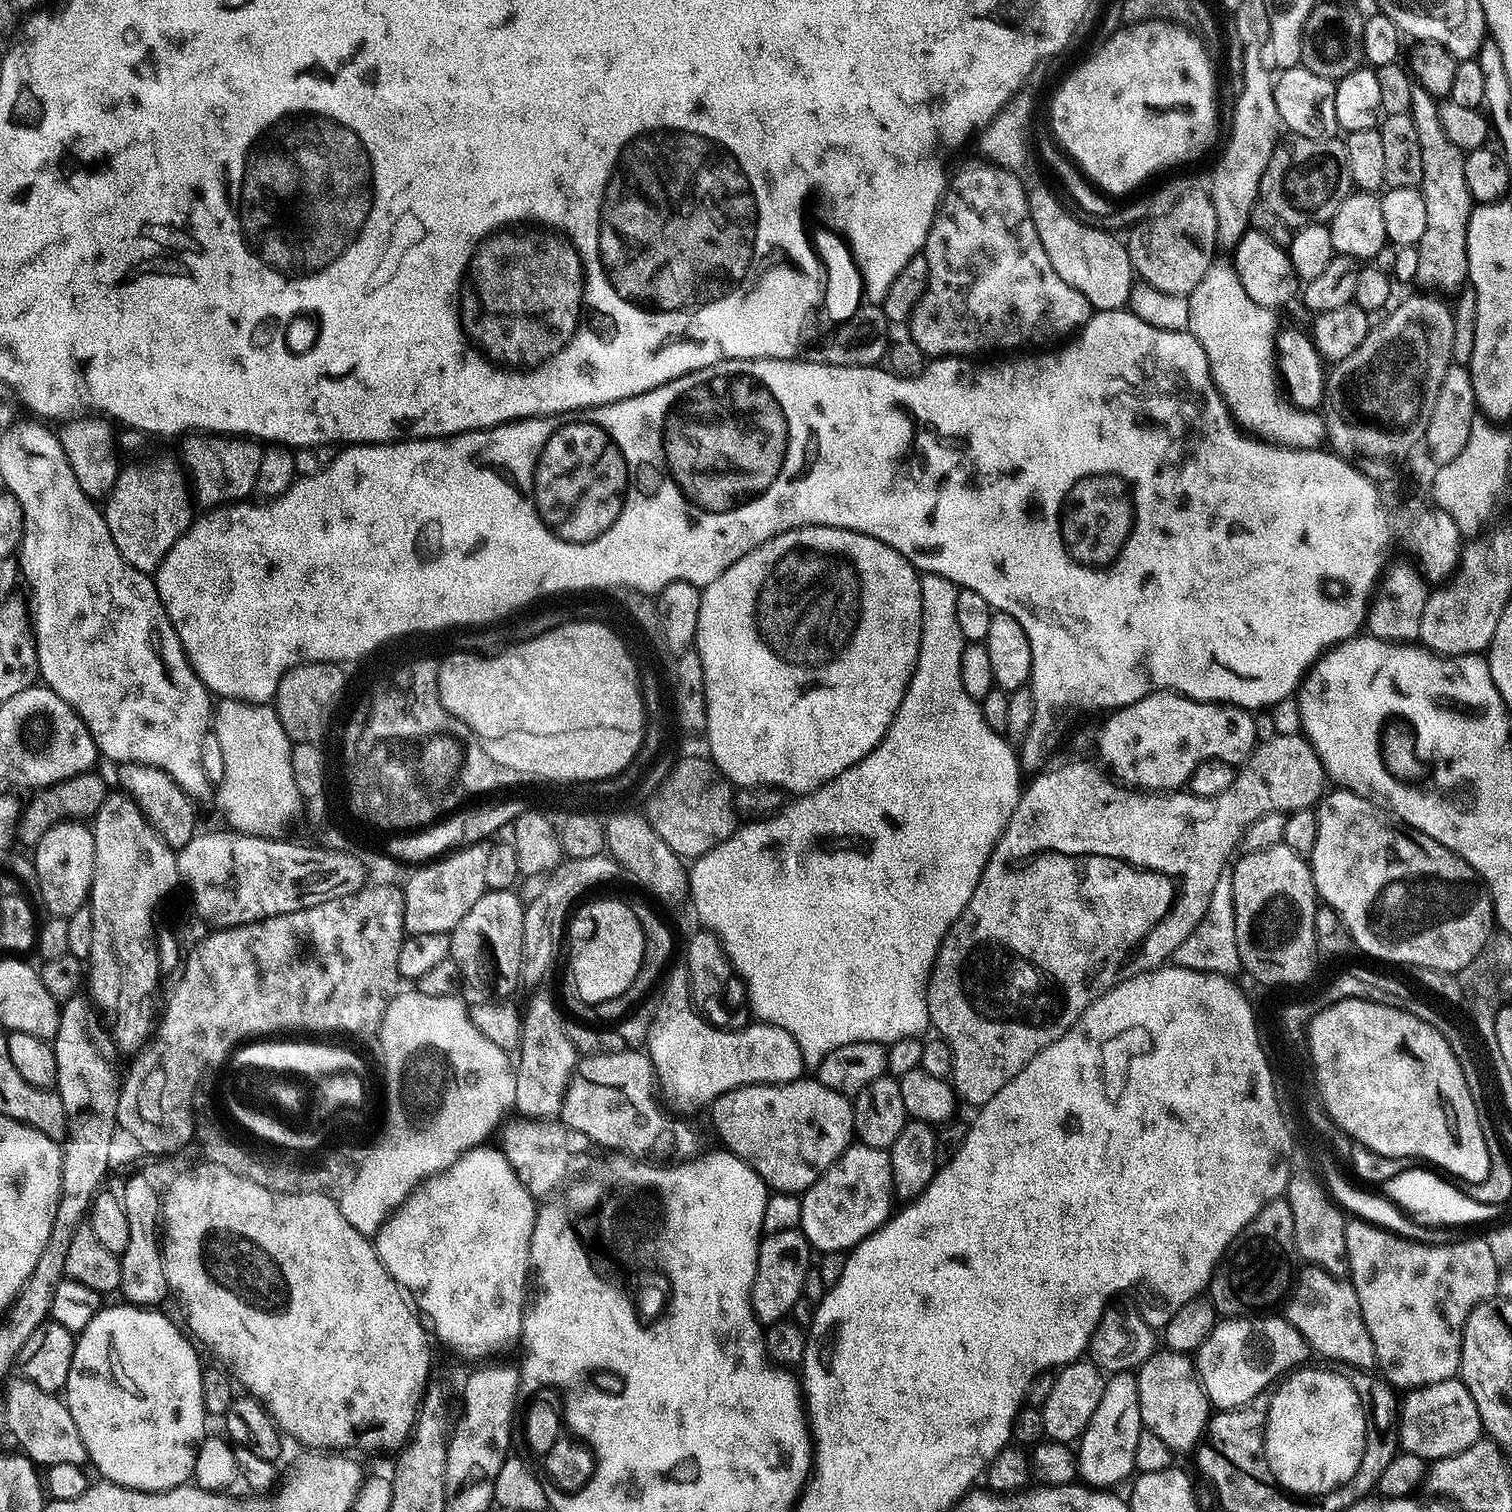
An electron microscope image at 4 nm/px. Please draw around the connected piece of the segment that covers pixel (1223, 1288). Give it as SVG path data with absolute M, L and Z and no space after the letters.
M1287 1199L1272 1200L1242 1229L1232 1244L1220 1257L1220 1263L1212 1271L1212 1279L1206 1289L1207 1299L1212 1301L1217 1313L1224 1318L1251 1318L1273 1311L1276 1303L1289 1295L1298 1272L1298 1257L1294 1242L1294 1210L1290 1210Z

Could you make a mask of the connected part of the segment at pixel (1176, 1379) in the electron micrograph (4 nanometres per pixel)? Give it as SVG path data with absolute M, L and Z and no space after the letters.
M1157 1350L1151 1358L1141 1364L1135 1373L1138 1382L1138 1402L1140 1403L1140 1422L1145 1429L1148 1428L1168 1448L1177 1448L1184 1452L1195 1449L1198 1441L1204 1435L1204 1429L1210 1419L1210 1405L1207 1396L1204 1395L1204 1387L1196 1375L1196 1365L1191 1355L1182 1352L1170 1352Z

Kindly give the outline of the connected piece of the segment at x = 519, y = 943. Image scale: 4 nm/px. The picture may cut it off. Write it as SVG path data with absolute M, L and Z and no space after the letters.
M488 890L470 907L455 929L450 933L452 938L452 959L460 968L465 981L472 980L476 988L485 988L485 993L496 998L508 998L520 981L520 963L523 960L523 916L525 903L512 890Z

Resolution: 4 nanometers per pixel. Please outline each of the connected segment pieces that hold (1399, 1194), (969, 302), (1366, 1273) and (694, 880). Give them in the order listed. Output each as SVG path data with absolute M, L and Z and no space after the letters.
M1419 1166L1406 1170L1383 1183L1382 1192L1388 1199L1407 1212L1413 1220L1431 1227L1465 1227L1464 1224L1478 1224L1499 1216L1501 1205L1474 1200L1461 1187L1442 1177L1431 1169Z
M980 162L977 168L964 168L957 176L955 173L951 177L948 190L940 205L940 211L928 235L932 239L932 260L928 263L930 270L928 289L932 292L932 358L945 356L972 358L975 357L975 352L992 352L995 348L1020 350L1023 349L1020 348L1023 344L1048 344L1051 340L1062 339L1063 336L1071 337L1094 315L1092 303L1078 290L1074 290L1074 286L1062 282L1062 278L1058 278L1058 270L1050 266L1050 258L1046 258L1046 250L1038 238L1038 230L1028 212L1028 194L1025 185L1020 185L1020 180L1016 176L1019 175L1015 171L987 166Z
M1352 1218L1346 1223L1346 1250L1348 1276L1352 1289L1358 1294L1358 1306L1362 1306L1370 1342L1374 1342L1379 1375L1388 1384L1403 1390L1453 1379L1460 1371L1460 1346L1466 1318L1485 1300L1497 1295L1502 1268L1496 1264L1486 1240L1461 1238L1454 1244L1419 1244L1367 1220Z
M930 572L920 576L920 593L922 638L916 672L902 698L902 706L898 706L898 714L894 714L894 722L890 722L879 746L833 780L827 780L821 788L797 795L793 804L792 801L785 803L775 816L741 823L733 836L706 854L695 857L690 864L690 903L696 907L697 918L704 923L701 925L715 932L723 942L735 975L744 979L748 1000L756 1015L753 1017L790 1033L794 1042L798 1042L798 1050L808 1066L819 1066L826 1054L838 1050L838 1046L850 1046L850 1042L874 1042L887 1046L893 1040L920 1036L929 1031L928 975L932 973L936 952L952 923L962 914L966 902L970 902L970 894L974 894L974 886L978 886L986 862L1020 801L1022 765L1017 749L999 731L996 733L992 729L991 722L980 709L983 707L972 700L962 686L962 650L966 641L958 626L960 589L954 582Z

